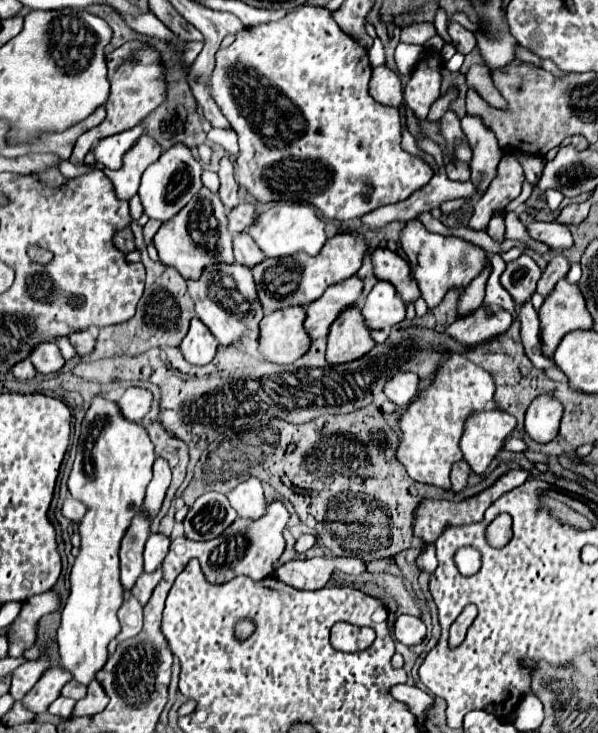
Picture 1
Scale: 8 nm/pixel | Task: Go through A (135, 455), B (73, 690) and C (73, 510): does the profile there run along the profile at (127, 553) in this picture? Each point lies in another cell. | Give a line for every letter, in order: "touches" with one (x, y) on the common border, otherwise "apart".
A: touches (119, 549)
B: apart
C: apart

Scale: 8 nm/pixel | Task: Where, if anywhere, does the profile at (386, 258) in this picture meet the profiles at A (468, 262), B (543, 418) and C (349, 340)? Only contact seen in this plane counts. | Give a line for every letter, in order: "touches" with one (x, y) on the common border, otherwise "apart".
A: touches (415, 278)
B: apart
C: apart

